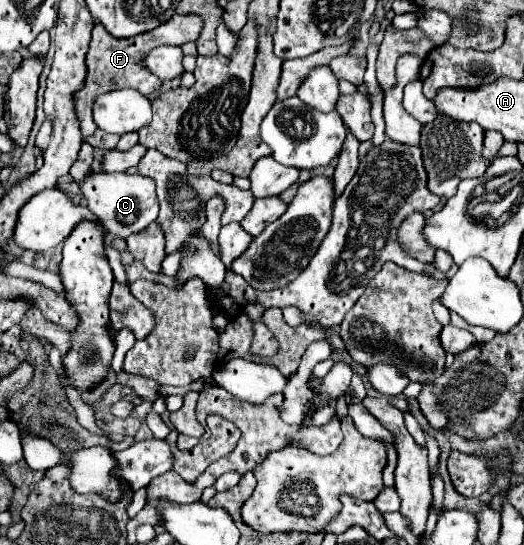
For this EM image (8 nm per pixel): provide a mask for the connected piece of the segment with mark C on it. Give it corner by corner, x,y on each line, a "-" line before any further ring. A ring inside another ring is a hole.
90,173
80,183
80,191
88,209
98,217
104,229
118,239
128,239
130,235
140,233
158,217
156,185
150,177
128,173

